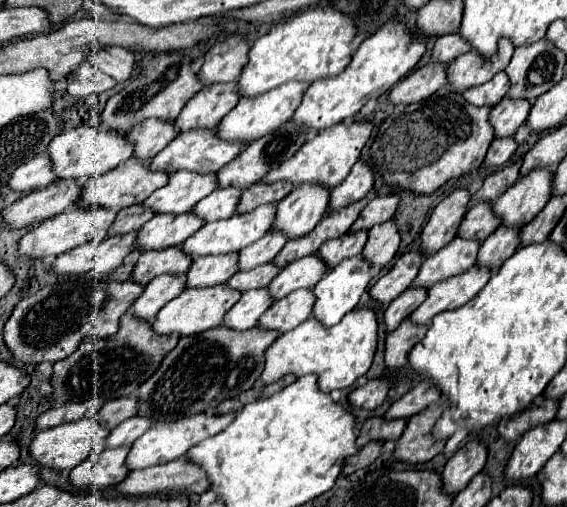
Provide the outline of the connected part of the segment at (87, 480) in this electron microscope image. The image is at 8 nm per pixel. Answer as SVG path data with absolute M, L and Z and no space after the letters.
M121 446L105 450L99 456L89 456L71 470L69 480L77 488L117 486L129 474L129 468L125 466L127 454L129 446Z

